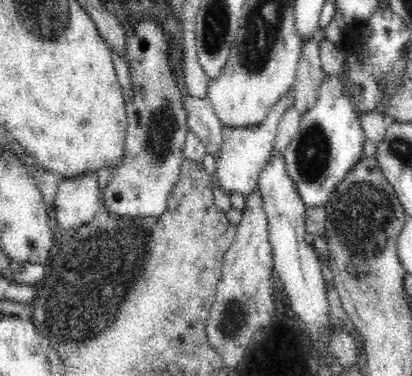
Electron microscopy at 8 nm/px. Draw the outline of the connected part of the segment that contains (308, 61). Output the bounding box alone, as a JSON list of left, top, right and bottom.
[290,37,325,114]

